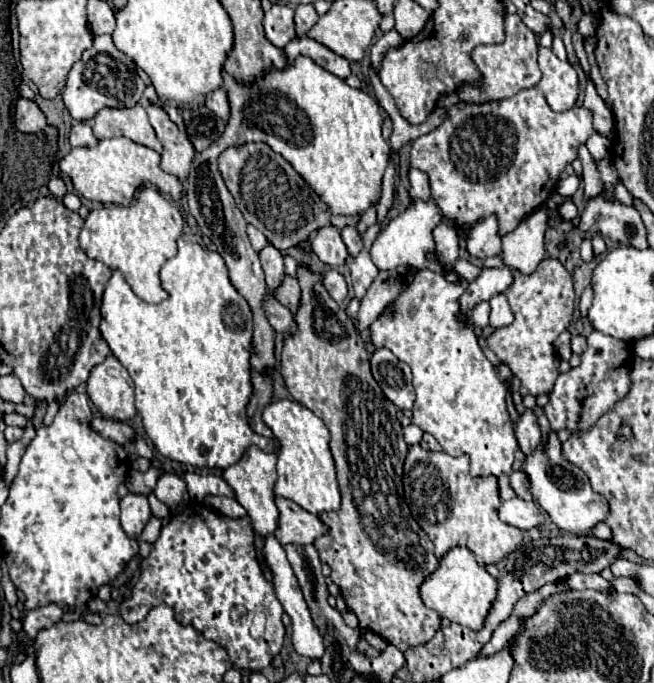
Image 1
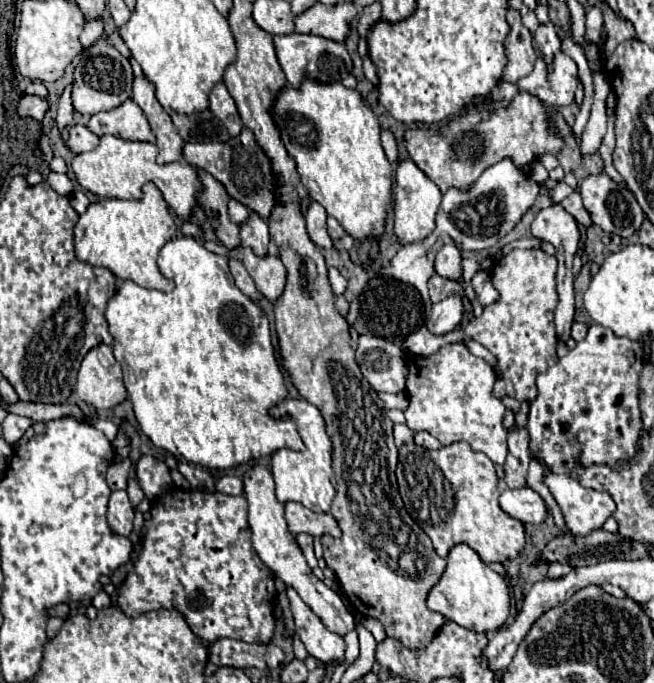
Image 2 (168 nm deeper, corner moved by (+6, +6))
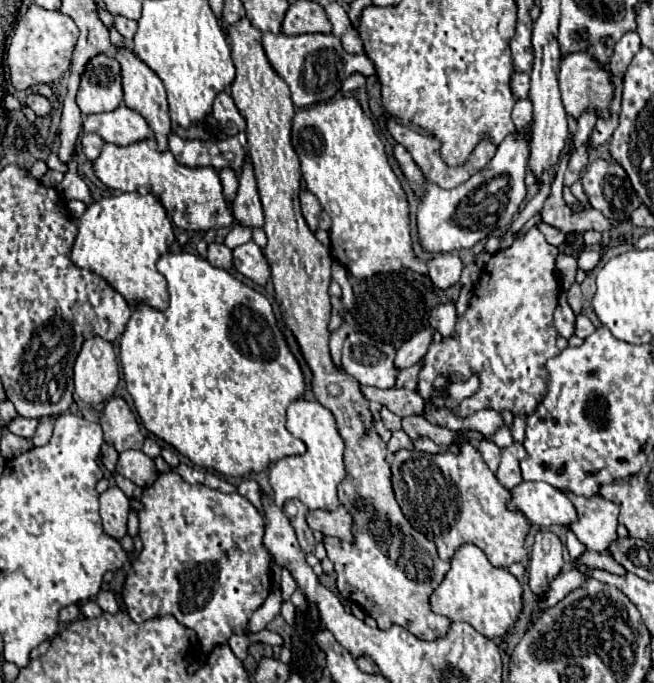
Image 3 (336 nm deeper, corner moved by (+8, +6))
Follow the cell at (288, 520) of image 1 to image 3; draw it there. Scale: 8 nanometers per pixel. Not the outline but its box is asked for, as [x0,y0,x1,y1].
[307,506,351,542]

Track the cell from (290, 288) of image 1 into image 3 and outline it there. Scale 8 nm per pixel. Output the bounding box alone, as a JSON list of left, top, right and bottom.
[233,240,271,286]

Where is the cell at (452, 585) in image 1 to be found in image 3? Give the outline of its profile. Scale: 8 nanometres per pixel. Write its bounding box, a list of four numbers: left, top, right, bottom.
[431,544,521,638]

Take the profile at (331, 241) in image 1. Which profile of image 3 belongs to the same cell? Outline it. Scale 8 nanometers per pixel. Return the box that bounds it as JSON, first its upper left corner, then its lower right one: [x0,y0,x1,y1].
[301,190,321,232]

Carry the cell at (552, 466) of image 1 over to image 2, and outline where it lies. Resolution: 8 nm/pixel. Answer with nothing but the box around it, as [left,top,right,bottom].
[545,474,615,534]

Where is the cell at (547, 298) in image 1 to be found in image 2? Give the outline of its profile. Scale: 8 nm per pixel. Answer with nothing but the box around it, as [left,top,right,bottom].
[465,250,557,402]

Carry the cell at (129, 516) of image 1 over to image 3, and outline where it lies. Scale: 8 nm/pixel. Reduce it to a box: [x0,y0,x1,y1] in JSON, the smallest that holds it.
[101,486,129,540]

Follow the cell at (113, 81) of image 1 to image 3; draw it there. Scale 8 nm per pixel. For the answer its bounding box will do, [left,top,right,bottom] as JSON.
[77,54,123,116]

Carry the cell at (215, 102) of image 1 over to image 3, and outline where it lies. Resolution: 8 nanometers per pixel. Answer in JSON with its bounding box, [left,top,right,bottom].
[213,92,246,137]

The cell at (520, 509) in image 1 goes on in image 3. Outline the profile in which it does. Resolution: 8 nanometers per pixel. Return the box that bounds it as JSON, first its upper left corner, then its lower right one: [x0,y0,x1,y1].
[507,482,577,526]

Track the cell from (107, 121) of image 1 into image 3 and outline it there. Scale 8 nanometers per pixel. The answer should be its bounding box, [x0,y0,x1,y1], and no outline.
[83,104,153,146]

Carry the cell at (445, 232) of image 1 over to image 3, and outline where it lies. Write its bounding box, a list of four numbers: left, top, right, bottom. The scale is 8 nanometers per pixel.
[429,254,463,290]

